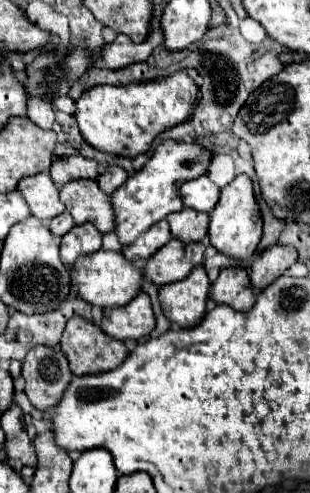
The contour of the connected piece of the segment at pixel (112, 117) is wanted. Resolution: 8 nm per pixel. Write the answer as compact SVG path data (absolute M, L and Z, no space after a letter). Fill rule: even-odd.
M177 71L177 73L169 75L169 77L159 77L159 79L153 79L153 81L129 83L129 85L119 85L119 87L117 87L117 85L97 85L97 87L87 89L87 91L77 99L75 119L77 119L77 125L79 125L79 129L81 129L83 139L85 139L93 149L99 149L99 147L115 147L115 149L101 149L101 151L133 159L133 157L145 153L145 151L151 147L153 139L155 139L161 131L171 129L171 127L183 123L185 119L189 119L189 115L193 113L197 95L199 95L199 89L197 89L197 85L193 83L193 79L191 79L185 71Z

